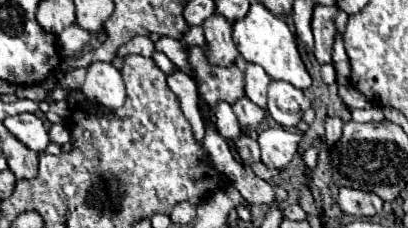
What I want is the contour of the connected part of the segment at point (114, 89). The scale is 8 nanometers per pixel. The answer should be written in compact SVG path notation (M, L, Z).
M92 63L88 67L82 93L108 109L120 109L126 99L122 75L112 67L112 63Z

